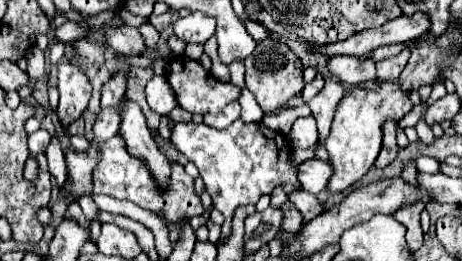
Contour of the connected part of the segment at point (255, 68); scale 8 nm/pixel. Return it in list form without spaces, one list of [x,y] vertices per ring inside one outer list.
[[[266,37],[264,41],[260,41],[244,63],[246,63],[246,87],[256,97],[264,113],[276,113],[278,107],[282,107],[288,99],[298,95],[304,87],[302,61],[280,37]]]

